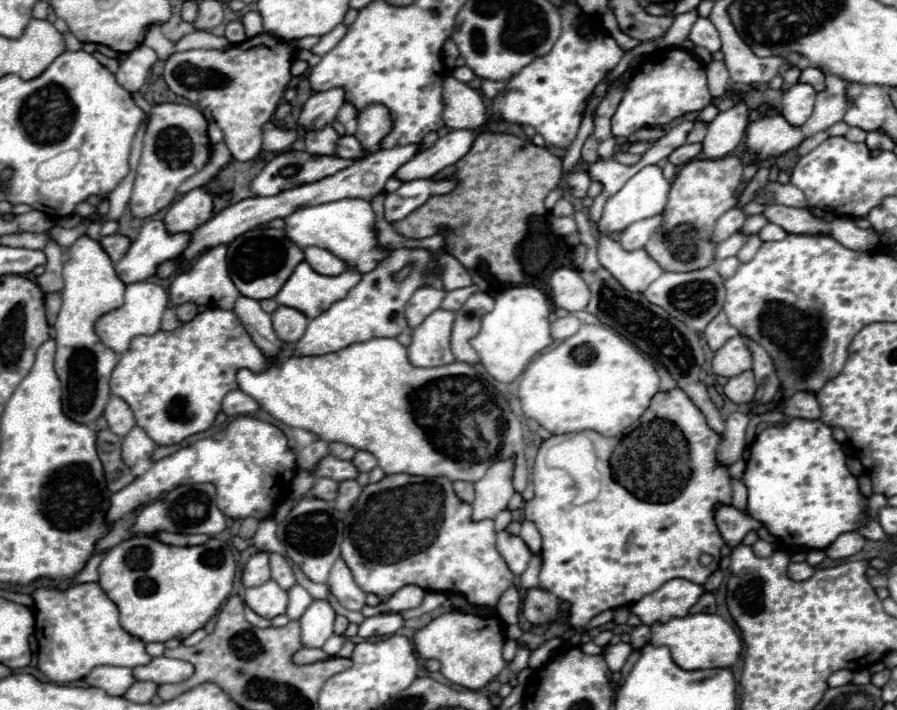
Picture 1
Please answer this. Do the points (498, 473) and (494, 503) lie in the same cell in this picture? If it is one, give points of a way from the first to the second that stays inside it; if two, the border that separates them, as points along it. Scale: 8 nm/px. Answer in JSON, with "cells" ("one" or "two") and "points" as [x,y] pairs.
{"cells":"one","points":[[495,488]]}

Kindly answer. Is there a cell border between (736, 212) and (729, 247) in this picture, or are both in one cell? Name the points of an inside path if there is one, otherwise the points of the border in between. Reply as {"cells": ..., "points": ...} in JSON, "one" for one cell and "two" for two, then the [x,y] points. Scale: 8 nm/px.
{"cells":"two","points":[[716,244],[722,243],[723,241],[725,241],[725,239],[729,239],[731,235],[734,235],[735,233],[738,233],[741,230]]}

